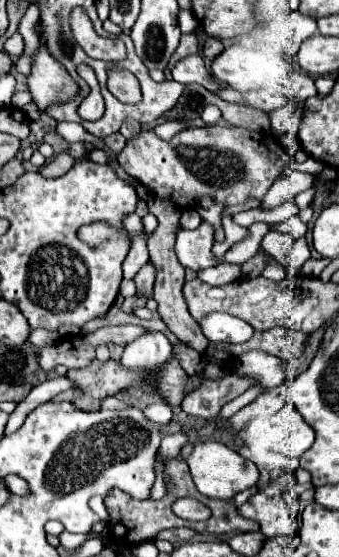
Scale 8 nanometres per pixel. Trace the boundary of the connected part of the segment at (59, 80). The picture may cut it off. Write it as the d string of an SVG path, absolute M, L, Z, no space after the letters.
M37 23L35 33L39 35L39 49L31 57L31 73L27 75L27 89L31 91L33 103L41 113L45 113L55 103L67 103L79 93L75 79L63 69L63 65L51 57L43 37L43 29Z

